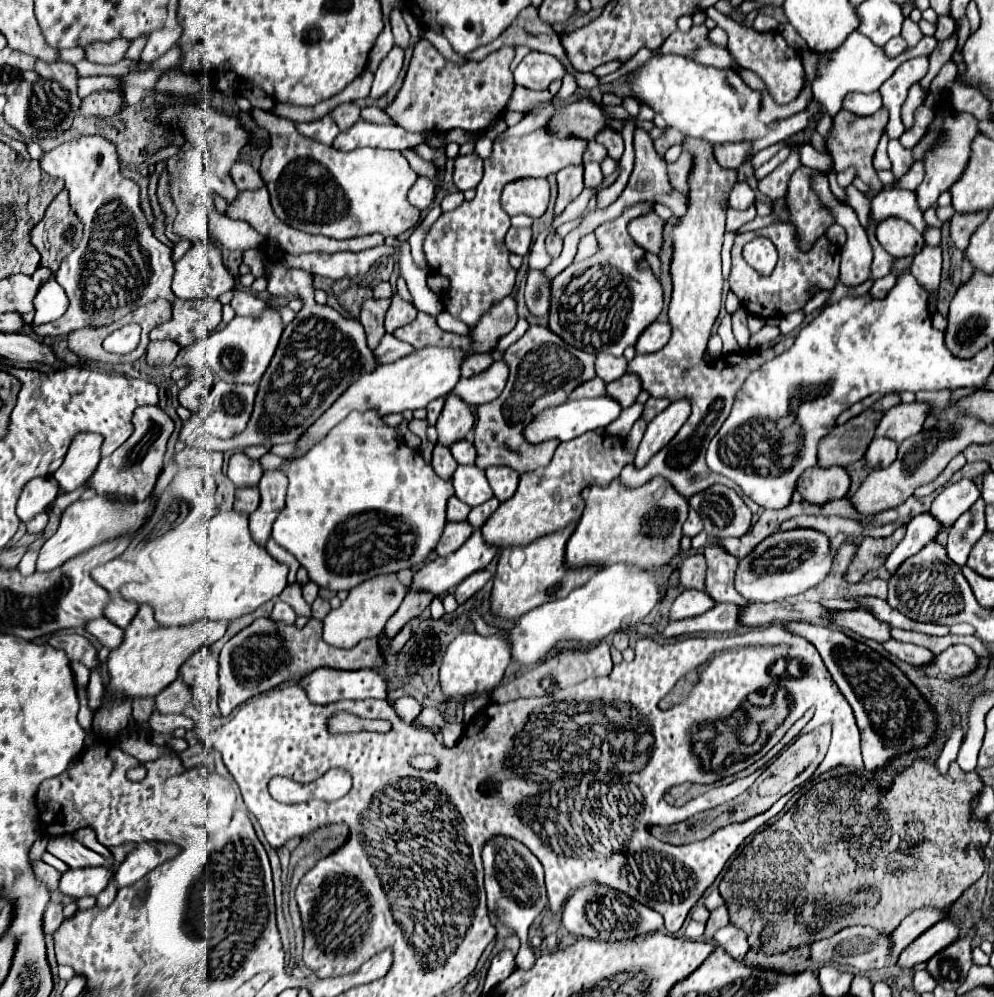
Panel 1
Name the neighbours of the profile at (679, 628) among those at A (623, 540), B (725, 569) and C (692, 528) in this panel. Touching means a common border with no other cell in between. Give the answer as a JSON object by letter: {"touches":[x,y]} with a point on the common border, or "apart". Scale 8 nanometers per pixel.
{"A":"apart","B":{"touches":[727,602]},"C":"apart"}

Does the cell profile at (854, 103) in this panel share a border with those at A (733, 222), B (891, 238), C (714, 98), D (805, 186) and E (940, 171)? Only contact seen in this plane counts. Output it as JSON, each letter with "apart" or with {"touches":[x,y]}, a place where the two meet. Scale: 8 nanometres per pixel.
{"A":"apart","B":"apart","C":"apart","D":"apart","E":"apart"}

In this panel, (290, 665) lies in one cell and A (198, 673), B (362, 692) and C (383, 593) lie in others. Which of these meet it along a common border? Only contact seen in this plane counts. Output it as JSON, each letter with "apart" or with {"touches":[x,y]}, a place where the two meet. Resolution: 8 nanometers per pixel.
{"A":{"touches":[218,667]},"B":{"touches":[338,668]},"C":{"touches":[340,647]}}

